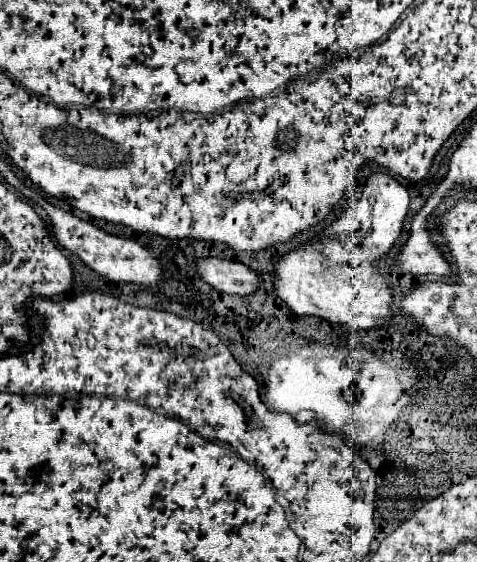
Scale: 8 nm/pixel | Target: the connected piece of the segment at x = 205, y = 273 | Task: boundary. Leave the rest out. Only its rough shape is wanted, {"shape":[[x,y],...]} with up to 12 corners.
{"shape":[[198,258],[196,274],[226,294],[246,296],[258,276],[224,258]]}

